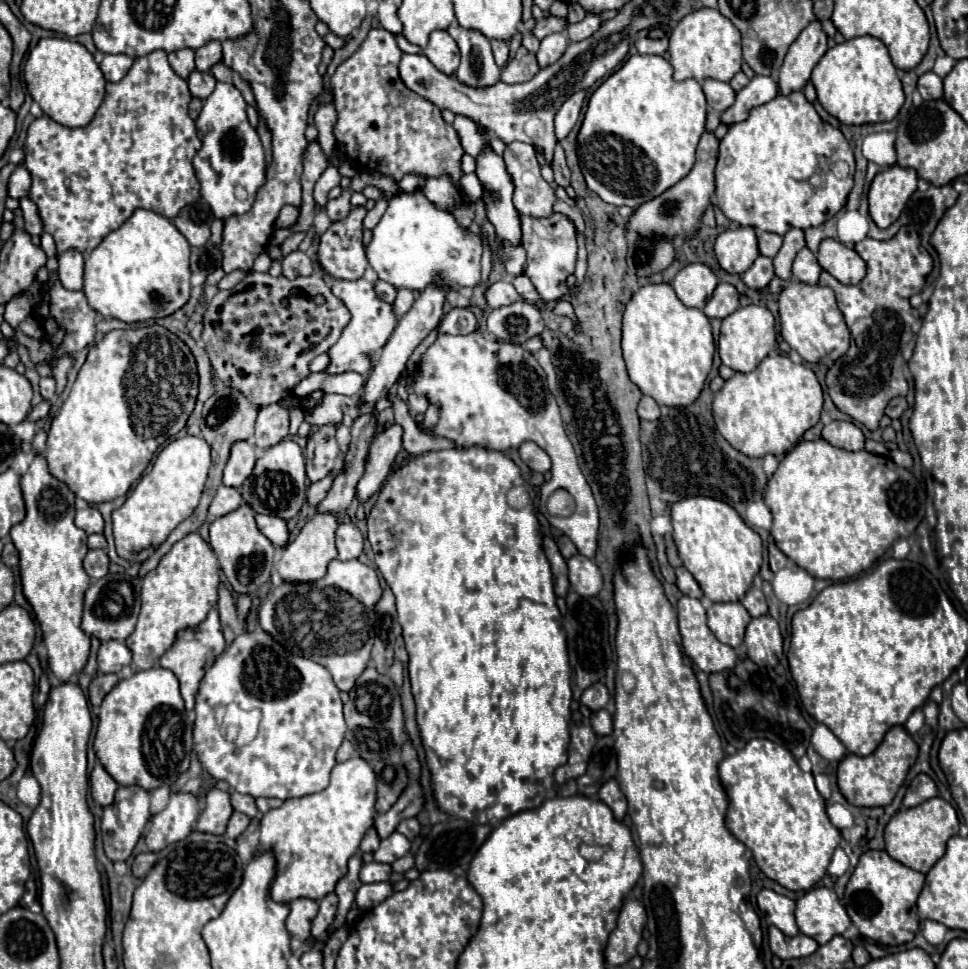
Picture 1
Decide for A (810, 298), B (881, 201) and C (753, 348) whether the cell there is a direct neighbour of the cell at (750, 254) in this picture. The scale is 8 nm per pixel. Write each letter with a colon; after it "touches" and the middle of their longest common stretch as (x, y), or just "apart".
A: apart
B: apart
C: apart

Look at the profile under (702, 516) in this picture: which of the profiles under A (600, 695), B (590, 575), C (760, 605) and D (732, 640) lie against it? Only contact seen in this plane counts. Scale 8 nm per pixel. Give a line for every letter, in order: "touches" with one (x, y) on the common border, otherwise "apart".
A: apart
B: apart
C: touches (746, 592)
D: touches (725, 602)

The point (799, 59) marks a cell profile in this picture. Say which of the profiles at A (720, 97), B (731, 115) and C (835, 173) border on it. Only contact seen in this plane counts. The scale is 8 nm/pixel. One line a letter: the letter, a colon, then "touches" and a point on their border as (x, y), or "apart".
A: apart
B: touches (777, 86)
C: touches (791, 93)

